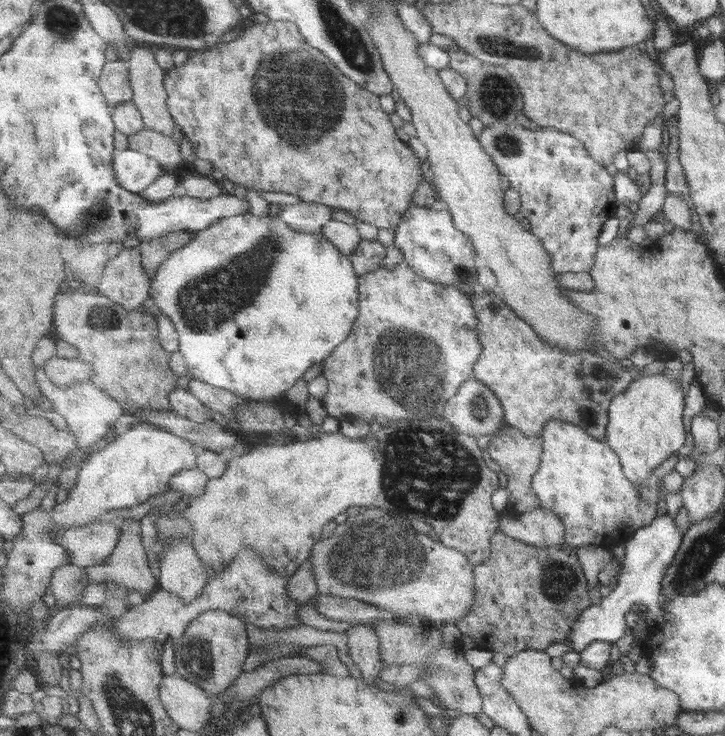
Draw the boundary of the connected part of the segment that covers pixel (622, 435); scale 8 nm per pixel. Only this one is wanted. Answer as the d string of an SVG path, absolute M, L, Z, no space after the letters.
M651 374L647 376L640 375L639 378L633 378L632 382L624 389L623 392L616 394L616 396L610 401L607 409L606 419L608 422L605 426L605 441L604 443L613 450L613 453L617 456L618 462L621 466L622 473L625 478L629 479L629 482L639 489L641 484L645 484L647 477L651 475L651 471L657 467L658 464L663 463L673 452L683 447L685 433L682 425L682 411L684 410L684 396L683 390L681 390L681 384L677 384L677 380L668 380L662 374Z

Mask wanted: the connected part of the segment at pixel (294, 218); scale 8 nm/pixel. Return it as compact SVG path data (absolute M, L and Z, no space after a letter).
M300 201L282 205L279 216L296 231L319 233L327 222L333 220L333 210L323 203Z

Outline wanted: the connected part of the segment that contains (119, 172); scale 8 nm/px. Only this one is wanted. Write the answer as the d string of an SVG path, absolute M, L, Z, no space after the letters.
M131 149L113 153L113 168L117 182L135 194L145 191L165 172L156 158Z

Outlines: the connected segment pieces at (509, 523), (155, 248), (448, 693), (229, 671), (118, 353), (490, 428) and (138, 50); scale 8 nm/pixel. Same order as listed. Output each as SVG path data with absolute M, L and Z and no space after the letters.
M542 508L529 513L501 516L500 530L535 547L567 545L559 520L550 511Z
M185 231L185 234L169 233L151 241L141 240L139 249L141 249L142 265L147 276L153 281L157 270L168 260L171 252L187 246L190 242L189 231Z
M385 619L372 626L379 633L381 659L385 664L427 665L427 672L421 680L435 692L434 699L438 704L468 715L476 716L479 712L484 712L484 698L476 684L476 670L467 664L458 642L445 643L441 638L441 630L430 623L419 627Z
M221 609L205 611L191 621L185 636L173 643L175 672L197 683L212 697L219 696L243 673L249 647L245 622L237 615Z
M84 287L59 293L54 316L58 338L79 349L79 360L91 363L95 370L91 382L115 398L126 412L172 411L170 394L178 389L180 376L169 364L171 353L159 341L158 318L153 312L144 306L129 311L107 295Z
M473 376L468 382L460 387L456 396L449 400L446 407L445 420L448 420L453 428L462 434L480 437L481 435L497 434L505 425L504 404L496 396L496 392L489 389L481 380Z
M133 44L131 58L129 58L127 66L134 92L133 102L142 114L146 128L165 134L165 136L173 136L176 122L169 111L168 94L165 88L166 71L155 60L155 53L151 51L151 47Z

